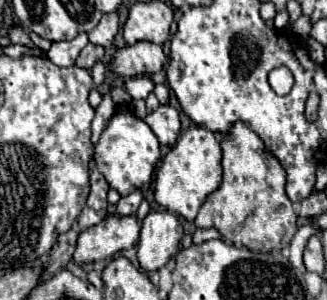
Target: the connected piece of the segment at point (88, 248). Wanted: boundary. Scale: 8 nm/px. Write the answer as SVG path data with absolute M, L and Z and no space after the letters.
M136 214L106 216L100 224L80 232L74 262L98 262L116 256L120 250L130 250L140 240L140 228Z

